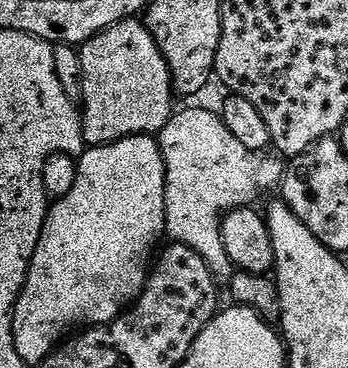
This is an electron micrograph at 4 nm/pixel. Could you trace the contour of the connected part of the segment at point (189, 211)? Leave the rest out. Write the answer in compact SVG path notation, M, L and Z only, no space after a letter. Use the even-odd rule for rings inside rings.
M196 109L192 113L192 117L187 117L186 114L180 111L173 112L172 118L166 123L166 127L161 129L158 134L160 150L164 156L164 170L166 171L166 187L164 188L164 228L167 236L171 238L175 244L185 245L194 251L198 251L198 255L202 255L202 259L206 263L206 267L210 267L210 271L221 282L231 282L234 266L230 255L226 255L226 243L222 243L222 227L224 226L224 218L232 212L233 209L243 209L253 204L252 200L259 195L263 189L275 190L280 182L284 179L284 171L286 168L285 162L279 156L271 155L272 157L264 157L263 152L255 153L246 147L242 147L242 143L238 143L238 139L234 139L234 135L230 135L230 127L226 127L223 117L219 112L208 109Z

